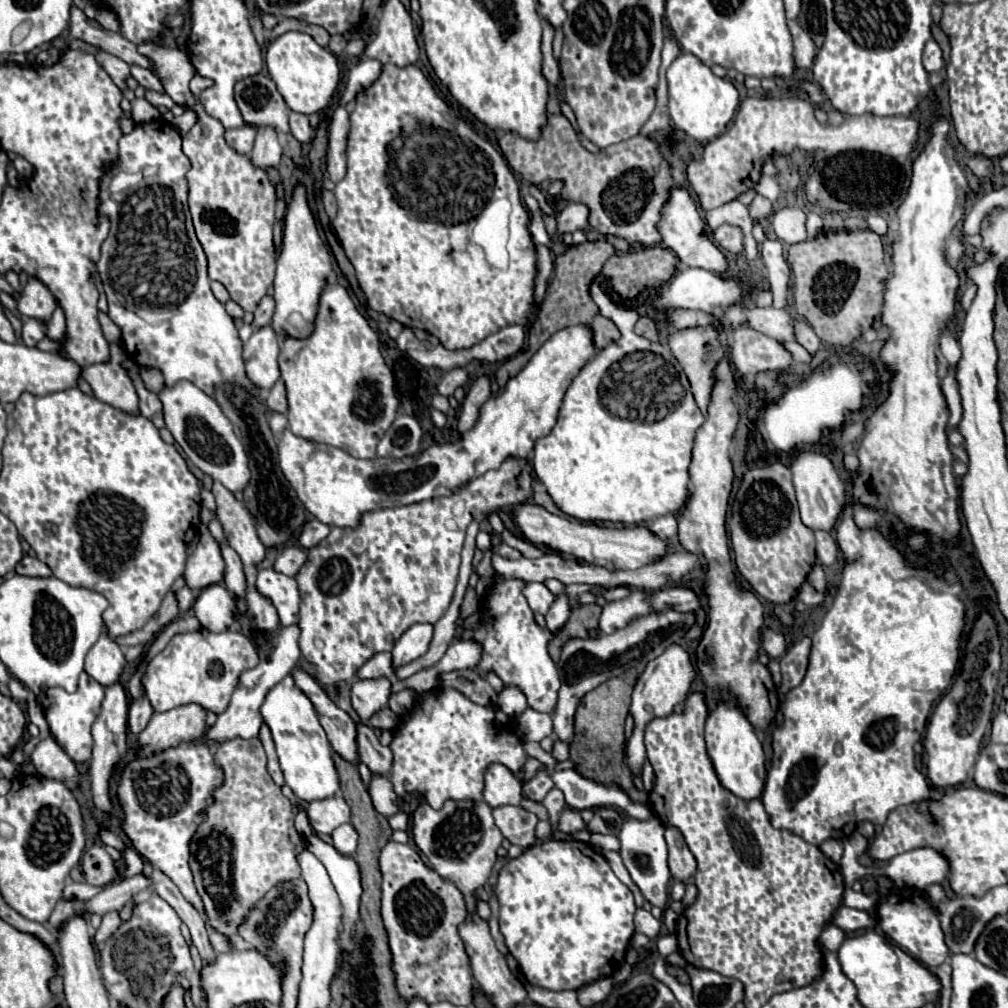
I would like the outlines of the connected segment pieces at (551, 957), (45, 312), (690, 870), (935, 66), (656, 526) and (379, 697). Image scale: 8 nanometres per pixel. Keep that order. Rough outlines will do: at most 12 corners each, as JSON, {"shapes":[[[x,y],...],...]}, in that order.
{"shapes":[[[589,843],[501,867],[505,945],[531,985],[623,965],[637,907]],[[29,277],[17,307],[27,317],[49,321],[51,291]],[[665,829],[669,871],[675,881],[689,881],[697,871],[677,829]],[[929,39],[923,49],[925,69],[939,71],[943,57],[939,45]],[[673,513],[657,517],[649,525],[661,539],[677,535],[677,519]],[[387,677],[355,681],[351,703],[363,721],[391,697]]]}

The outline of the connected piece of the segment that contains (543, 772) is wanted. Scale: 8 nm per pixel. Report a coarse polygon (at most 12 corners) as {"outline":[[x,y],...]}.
{"outline":[[543,767],[523,783],[531,801],[543,801],[553,789],[551,769]]}

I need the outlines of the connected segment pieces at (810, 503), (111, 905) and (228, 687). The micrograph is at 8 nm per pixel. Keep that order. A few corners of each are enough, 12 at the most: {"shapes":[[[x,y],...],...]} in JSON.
{"shapes":[[[797,453],[793,485],[805,527],[831,531],[845,483],[821,453]],[[143,875],[109,883],[85,903],[85,911],[121,911],[149,881]],[[237,631],[179,633],[141,683],[153,711],[223,713],[259,663]]]}

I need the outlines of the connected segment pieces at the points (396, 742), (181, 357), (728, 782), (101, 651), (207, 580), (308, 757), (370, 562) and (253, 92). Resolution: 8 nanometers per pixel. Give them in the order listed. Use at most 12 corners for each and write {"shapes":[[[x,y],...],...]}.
{"shapes":[[[455,689],[419,697],[391,741],[395,793],[481,799],[527,761],[513,721]],[[179,131],[119,139],[95,263],[127,357],[251,387],[187,209]],[[719,701],[705,741],[721,785],[759,799],[765,753],[745,713]],[[103,633],[85,657],[85,673],[103,687],[119,679],[125,657]],[[207,525],[187,559],[185,585],[199,593],[221,583],[225,563]],[[291,677],[267,693],[285,783],[311,803],[337,795],[331,745]],[[509,457],[447,497],[331,527],[295,575],[299,647],[351,681],[435,625],[473,517],[529,497]],[[271,77],[239,81],[247,125],[289,133],[289,107]]]}

